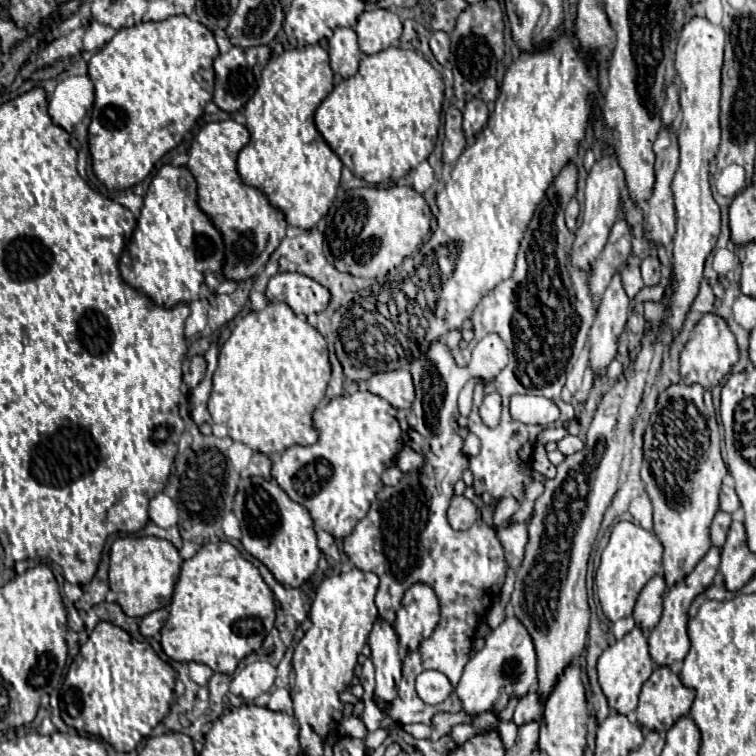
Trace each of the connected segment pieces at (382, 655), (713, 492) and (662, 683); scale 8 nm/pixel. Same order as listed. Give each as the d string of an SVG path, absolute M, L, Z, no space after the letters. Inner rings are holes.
M376 620L368 644L372 648L372 664L376 668L376 688L372 700L380 700L390 706L396 698L396 688L400 682L402 660L398 654L398 638L394 628L386 620Z
M670 386L660 398L652 424L652 442L648 446L648 438L644 440L644 464L642 464L642 480L646 484L648 496L654 506L654 534L664 544L664 578L668 586L686 578L702 556L710 550L710 522L718 512L718 494L722 478L726 476L726 464L720 456L720 434L716 424L714 406L710 400L710 392L702 386Z
M666 666L656 668L640 692L640 704L636 710L640 728L646 732L660 730L660 734L664 734L678 718L688 716L692 702L694 690L686 688L678 674Z

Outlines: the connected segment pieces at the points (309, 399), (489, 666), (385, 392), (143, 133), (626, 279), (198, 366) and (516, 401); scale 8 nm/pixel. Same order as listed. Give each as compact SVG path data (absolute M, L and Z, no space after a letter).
M268 302L264 310L240 318L226 344L220 348L208 410L216 424L228 428L232 440L244 442L256 452L282 454L290 446L310 446L318 438L318 430L312 426L312 414L324 400L330 374L332 366L324 336L306 320L300 320L290 306Z
M508 616L496 630L486 638L484 648L474 654L464 666L464 674L456 686L456 694L462 702L462 710L476 718L482 712L502 712L510 698L522 698L536 684L536 652L530 634L522 622Z
M386 370L384 374L372 374L366 388L388 400L394 408L410 408L414 402L414 384L408 370Z
M172 16L162 22L144 22L132 28L122 28L92 56L88 76L94 82L96 100L88 140L94 172L108 190L126 190L140 184L152 172L152 166L182 142L186 132L204 112L204 106L212 100L212 62L216 56L218 46L214 34L204 24L194 22L188 16Z
M626 264L626 266L622 266L620 276L622 276L622 286L624 286L628 298L634 298L644 288L644 282L640 276L640 266Z
M194 356L190 360L188 372L184 374L184 382L188 386L196 386L204 378L204 372L206 372L206 360L204 360L204 356Z
M514 394L510 398L510 414L514 420L522 424L552 424L558 420L560 412L558 406L542 396L530 396L530 394Z

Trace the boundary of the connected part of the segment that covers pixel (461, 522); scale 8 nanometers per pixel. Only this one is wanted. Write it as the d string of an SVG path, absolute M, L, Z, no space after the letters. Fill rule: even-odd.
M454 496L450 500L448 522L454 530L468 530L478 520L478 508L466 496Z

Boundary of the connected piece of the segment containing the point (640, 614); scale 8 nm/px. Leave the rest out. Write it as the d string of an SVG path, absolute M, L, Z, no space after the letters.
M658 574L656 578L652 578L642 588L642 592L640 592L638 600L636 600L632 618L634 618L636 626L640 626L644 632L650 632L652 626L656 626L656 622L660 620L664 592L666 592L666 582L664 582L662 574Z

